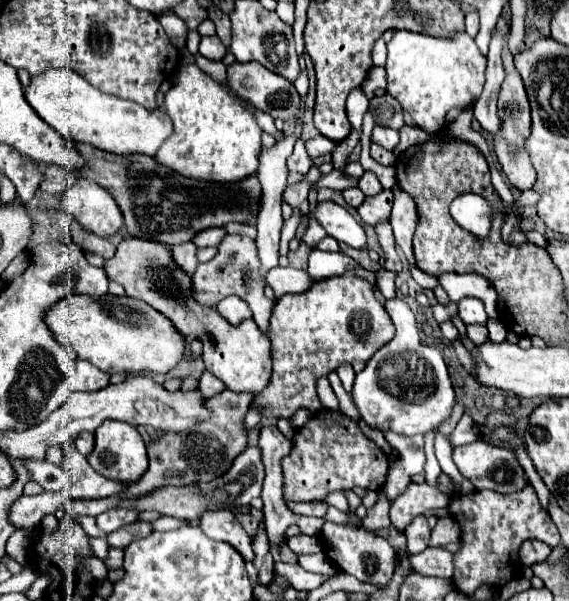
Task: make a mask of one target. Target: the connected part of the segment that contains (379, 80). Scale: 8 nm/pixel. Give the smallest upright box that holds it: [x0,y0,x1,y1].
[362,66,387,101]

